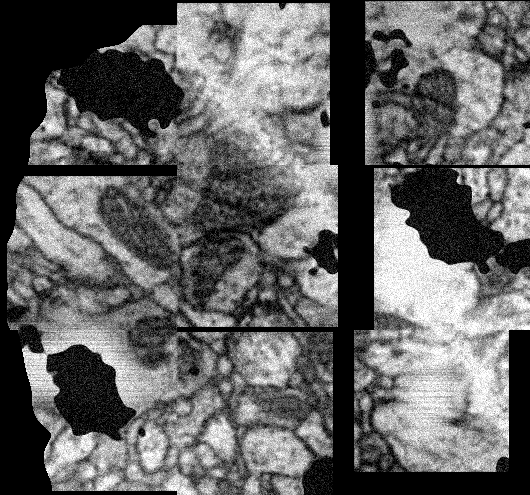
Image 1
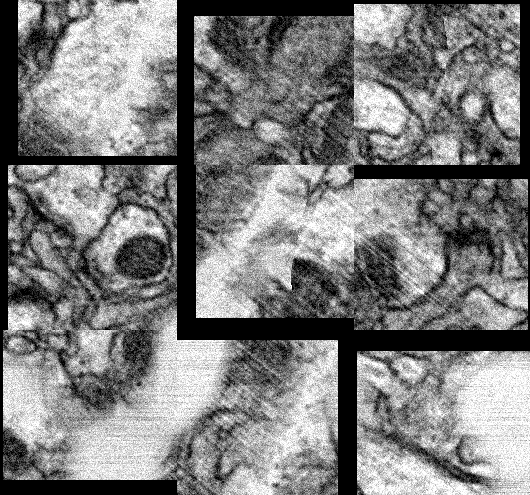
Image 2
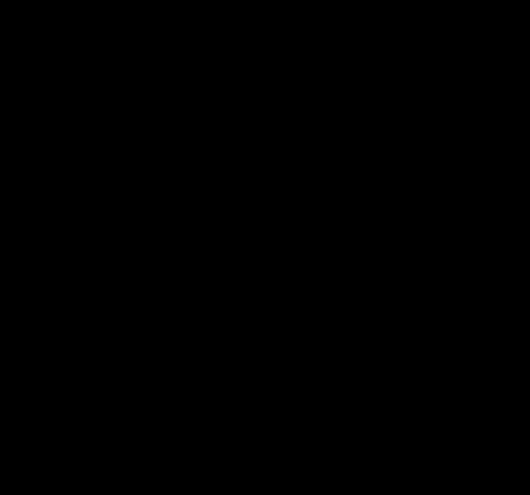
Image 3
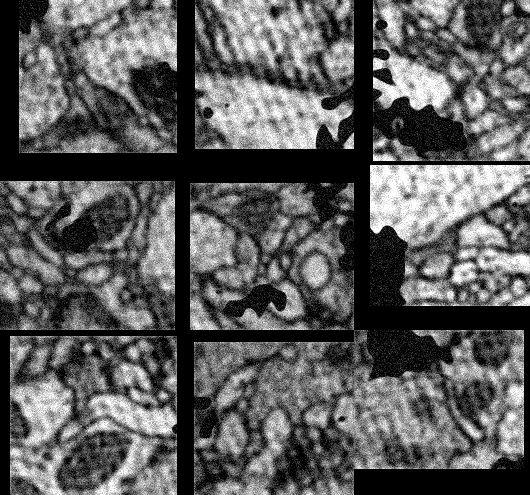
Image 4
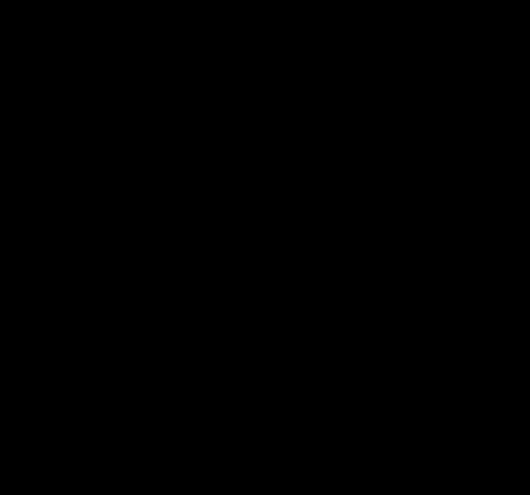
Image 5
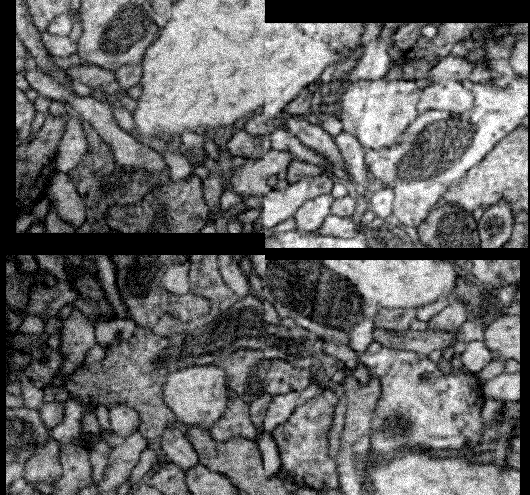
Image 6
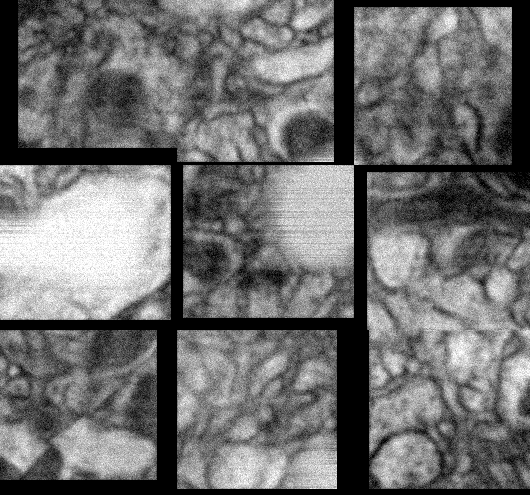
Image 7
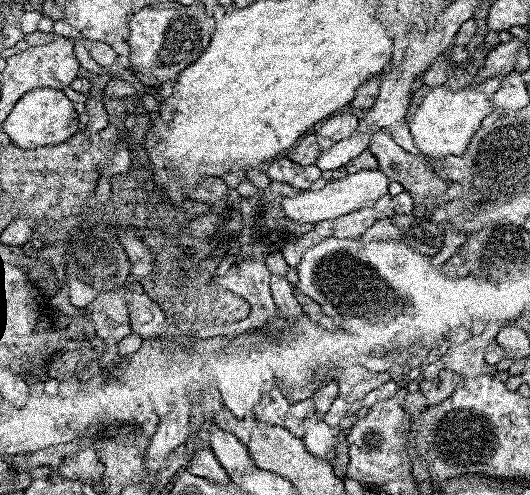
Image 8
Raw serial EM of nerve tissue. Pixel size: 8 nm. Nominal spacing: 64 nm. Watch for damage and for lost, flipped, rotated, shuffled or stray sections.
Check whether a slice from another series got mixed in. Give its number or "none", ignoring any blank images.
none

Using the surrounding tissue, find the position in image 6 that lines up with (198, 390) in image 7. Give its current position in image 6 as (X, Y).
(322, 36)

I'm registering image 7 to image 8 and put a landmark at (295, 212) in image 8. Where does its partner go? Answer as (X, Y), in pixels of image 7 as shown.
(266, 72)

